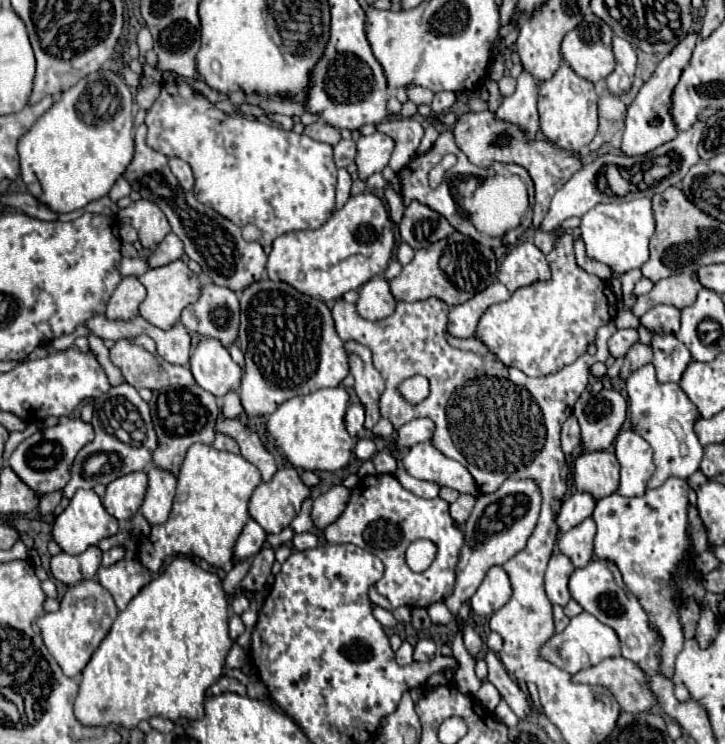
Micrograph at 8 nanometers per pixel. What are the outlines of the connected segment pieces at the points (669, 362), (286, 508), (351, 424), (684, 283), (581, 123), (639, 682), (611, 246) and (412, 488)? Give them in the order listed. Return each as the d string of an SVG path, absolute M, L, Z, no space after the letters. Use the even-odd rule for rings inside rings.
M659 330L653 334L653 366L657 368L659 382L679 382L691 362L687 346L677 340L673 332Z
M283 466L269 482L261 482L249 500L249 514L265 532L281 532L297 516L297 508L311 496L299 472L293 466Z
M361 402L351 404L345 414L345 428L351 436L357 436L363 430L363 420L365 420L365 408Z
M691 274L669 276L661 282L657 282L649 294L637 298L637 302L633 306L633 314L637 318L641 318L649 308L653 308L657 304L671 304L677 308L691 306L695 302L699 290L701 290L701 282L697 282Z
M565 62L555 76L539 86L539 120L543 136L567 152L581 152L597 132L597 94L589 80L579 78Z
M623 656L607 658L595 666L579 670L571 676L577 684L591 684L607 688L623 710L633 710L633 714L641 710L649 710L655 704L653 694L645 688L645 672Z
M637 198L629 202L597 204L581 218L581 238L587 246L587 256L601 264L607 264L613 274L625 274L633 268L641 268L649 258L649 238L655 230L655 214L649 198Z
M399 468L397 472L395 472L395 478L409 490L409 492L413 492L415 496L421 496L421 498L437 498L439 496L439 484L435 484L435 482L427 482L427 480L417 480L417 478L413 478L411 474L407 474L403 468Z

